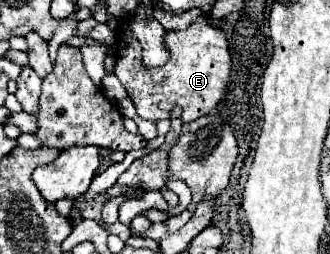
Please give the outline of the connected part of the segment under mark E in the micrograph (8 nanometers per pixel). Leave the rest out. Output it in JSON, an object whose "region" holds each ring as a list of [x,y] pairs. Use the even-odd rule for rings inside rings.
{"region":[[[199,16],[185,30],[169,30],[163,36],[163,46],[169,50],[169,60],[163,66],[147,68],[143,66],[141,44],[131,32],[131,20],[121,20],[115,30],[117,36],[117,64],[115,76],[125,86],[129,98],[135,104],[135,110],[141,118],[151,122],[170,119],[175,106],[183,110],[183,122],[193,122],[209,114],[225,94],[229,74],[231,74],[231,56],[225,34],[219,28],[213,28],[205,16]]]}

